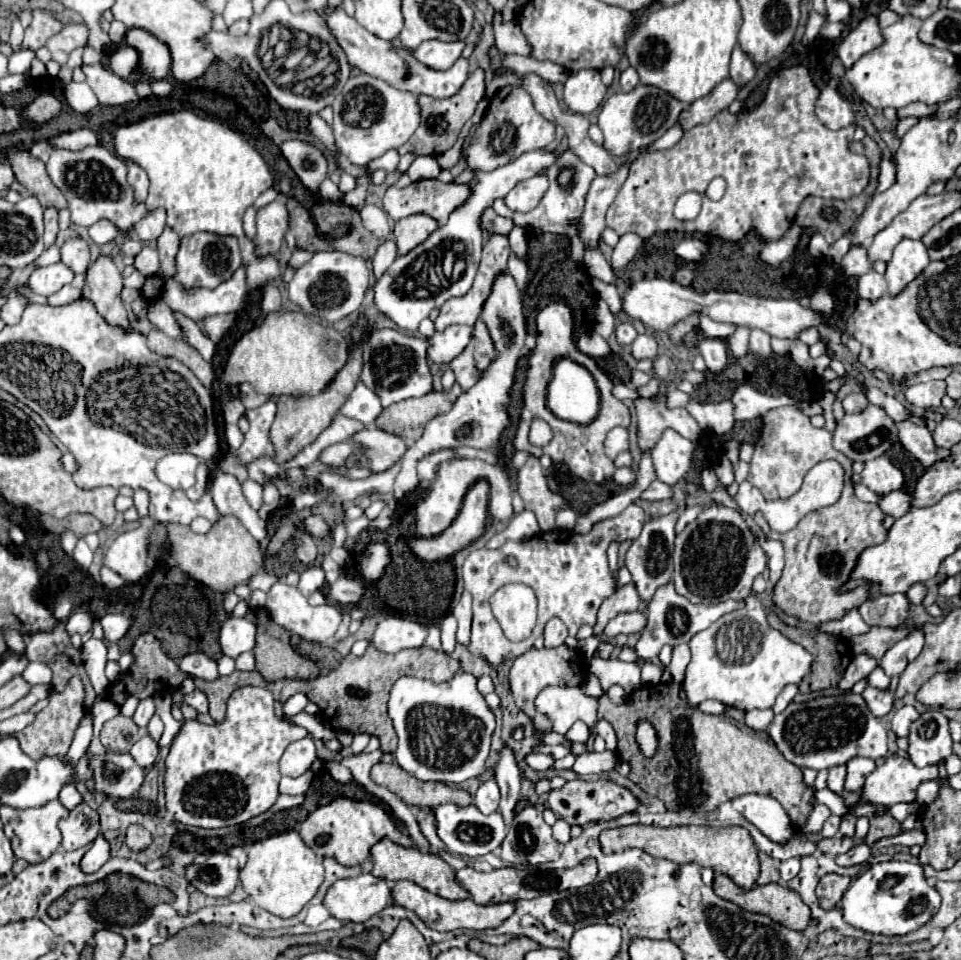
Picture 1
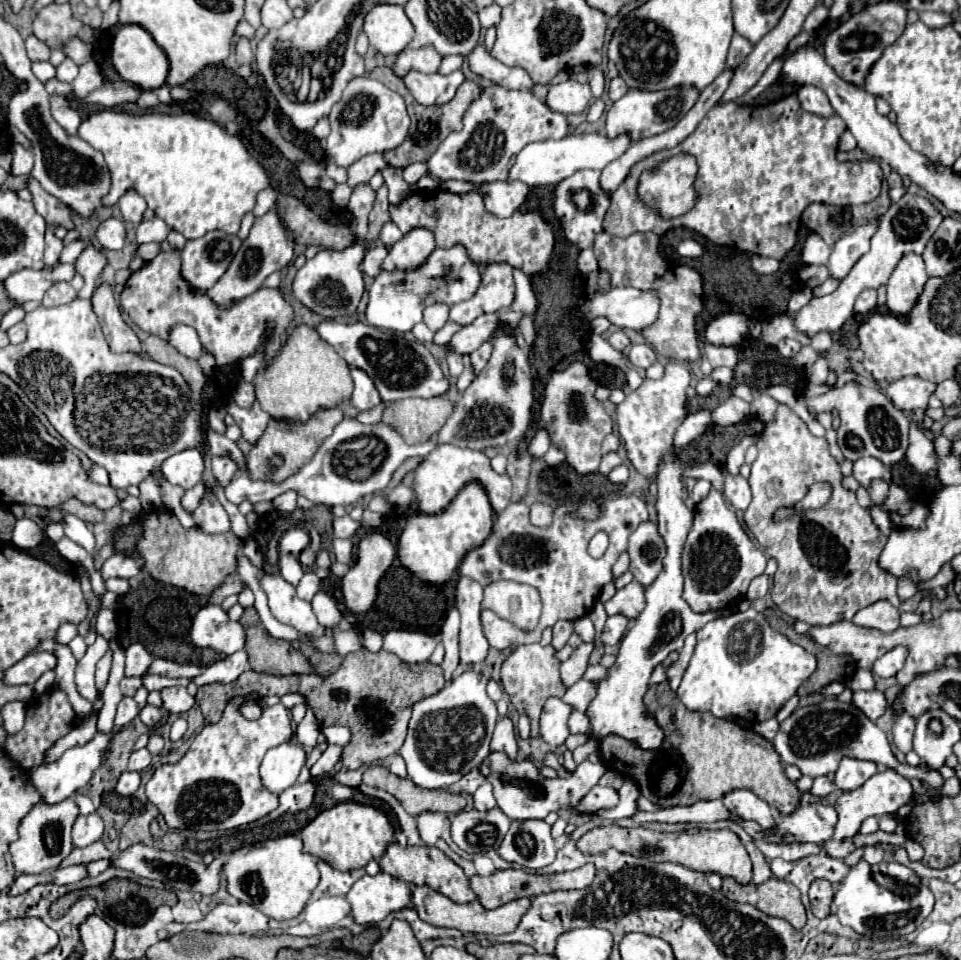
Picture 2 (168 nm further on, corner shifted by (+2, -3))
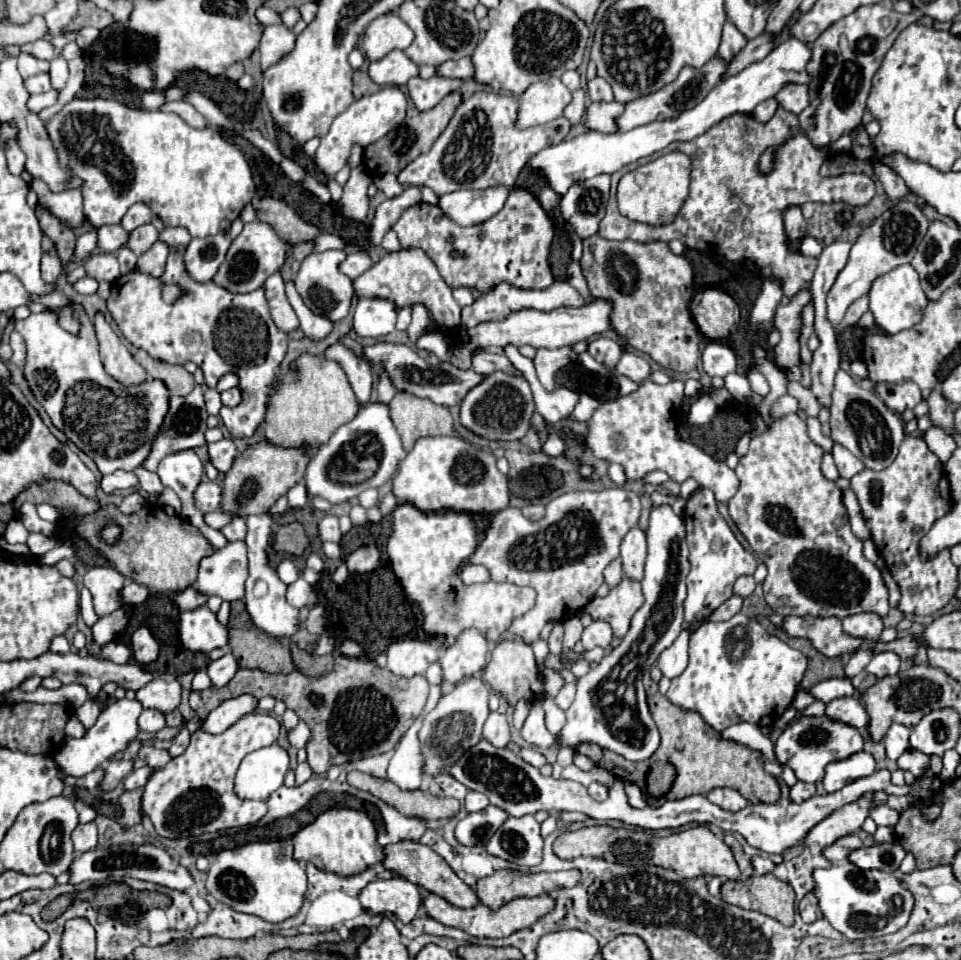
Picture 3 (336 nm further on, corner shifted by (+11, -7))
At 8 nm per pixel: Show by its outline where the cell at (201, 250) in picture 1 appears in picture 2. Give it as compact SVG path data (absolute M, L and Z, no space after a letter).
M213 230L201 238L189 240L181 252L181 272L185 280L193 288L209 290L225 274L239 246L239 236L229 236L221 230Z

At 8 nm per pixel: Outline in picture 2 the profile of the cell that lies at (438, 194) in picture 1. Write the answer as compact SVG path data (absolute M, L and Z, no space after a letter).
M417 190L403 204L391 206L389 214L403 234L413 228L427 228L435 234L437 248L461 244L471 262L479 266L505 262L513 268L519 268L529 278L547 272L547 264L555 246L553 226L537 210L517 210L511 218L497 218L485 212L481 196L475 192L453 194L445 190Z

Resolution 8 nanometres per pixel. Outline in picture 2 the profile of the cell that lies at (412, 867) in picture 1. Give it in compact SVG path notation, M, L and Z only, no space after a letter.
M397 842L391 844L385 852L385 856L381 858L381 870L391 874L391 876L399 876L401 880L407 880L415 886L429 886L445 896L449 896L453 902L473 902L477 896L469 886L467 876L463 874L461 866L457 866L453 860L449 860L439 848L435 846L399 846Z

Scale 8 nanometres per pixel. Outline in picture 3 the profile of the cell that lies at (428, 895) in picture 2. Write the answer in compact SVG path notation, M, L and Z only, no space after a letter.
M426 894L424 900L422 900L422 908L426 910L426 914L434 920L438 920L440 924L444 926L452 926L452 928L460 928L464 930L466 934L470 936L476 936L476 938L506 938L510 934L514 934L516 930L522 930L522 928L528 928L532 926L540 916L548 914L554 906L554 900L548 896L548 894L542 894L542 896L534 896L534 898L516 898L508 904L504 904L502 908L498 910L490 910L486 908L484 904L476 904L474 908L456 908L452 904L448 904L444 898L436 896L436 894Z

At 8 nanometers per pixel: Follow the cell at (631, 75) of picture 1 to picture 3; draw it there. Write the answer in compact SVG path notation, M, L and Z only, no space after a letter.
M594 78L588 82L588 94L592 100L614 100L610 84L606 84L606 80L602 78Z

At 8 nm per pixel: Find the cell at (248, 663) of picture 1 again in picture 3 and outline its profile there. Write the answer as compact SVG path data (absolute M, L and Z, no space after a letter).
M226 652L220 660L210 662L206 668L206 674L210 676L214 688L226 686L234 678L236 672L238 672L238 662L234 660L234 656L230 652Z

